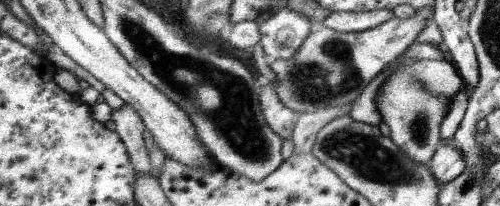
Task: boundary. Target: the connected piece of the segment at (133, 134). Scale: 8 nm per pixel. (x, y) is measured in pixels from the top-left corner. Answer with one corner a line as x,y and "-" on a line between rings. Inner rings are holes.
129,104
111,112
110,125
125,144
131,165
137,174
155,175
155,169
150,163
143,133
146,131
141,117

